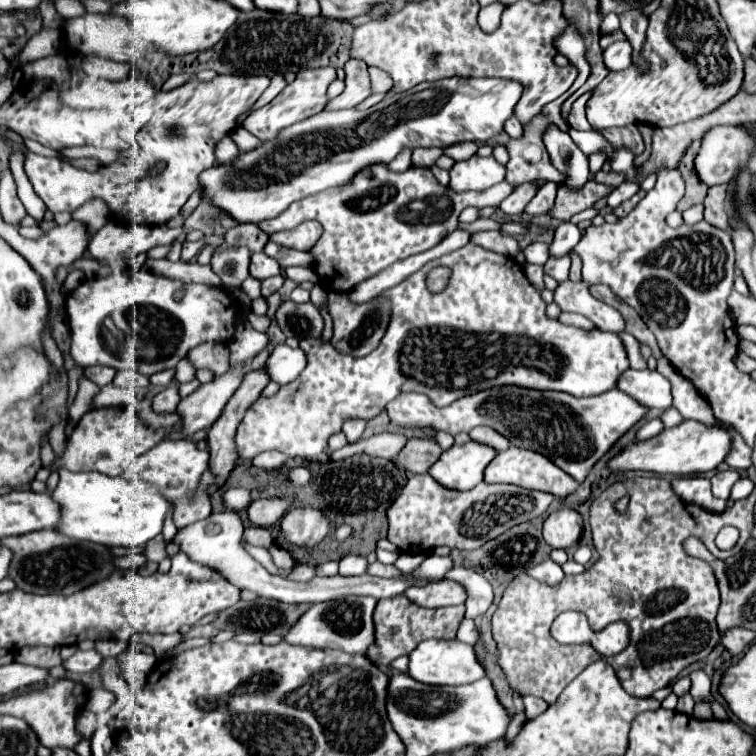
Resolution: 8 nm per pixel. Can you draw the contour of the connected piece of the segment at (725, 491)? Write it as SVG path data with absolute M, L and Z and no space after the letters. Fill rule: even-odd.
M734 469L716 473L716 475L712 477L712 493L714 493L716 497L720 497L720 499L728 499L730 489L732 489L732 485L738 481L738 477L740 477L740 475L738 475L738 471L734 471Z

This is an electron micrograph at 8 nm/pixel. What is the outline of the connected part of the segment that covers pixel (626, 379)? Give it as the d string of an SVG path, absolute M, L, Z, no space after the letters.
M628 369L620 375L618 389L630 393L648 409L666 411L672 407L672 383L658 371Z

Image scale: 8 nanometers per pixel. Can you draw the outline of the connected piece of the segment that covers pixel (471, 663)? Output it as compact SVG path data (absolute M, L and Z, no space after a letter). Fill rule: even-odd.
M428 639L428 641L422 641L410 653L408 675L416 681L426 683L426 685L468 685L468 683L482 679L486 675L486 669L478 661L476 649L472 645L466 645L458 639L452 639L452 641Z

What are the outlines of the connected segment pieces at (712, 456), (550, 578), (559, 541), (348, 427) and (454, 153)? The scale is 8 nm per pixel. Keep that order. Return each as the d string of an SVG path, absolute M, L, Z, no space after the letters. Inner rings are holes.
M682 421L672 429L664 429L658 437L632 443L620 455L616 455L608 465L614 471L654 471L654 473L672 473L672 475L690 475L706 473L716 469L732 451L732 437L722 425L704 425L700 421Z
M548 559L548 561L544 561L540 565L534 565L532 569L528 569L528 575L534 577L536 581L540 581L540 583L556 585L556 583L562 581L564 571L562 571L562 567L558 563L554 563L552 559Z
M562 507L544 521L544 539L554 549L568 549L580 541L582 515L574 509Z
M346 419L344 425L342 425L342 431L344 431L346 439L350 443L354 443L354 441L358 441L362 437L364 427L366 427L366 421L364 419Z
M466 141L466 143L456 143L456 145L452 145L452 147L446 147L446 149L444 149L444 155L452 157L454 161L462 161L462 159L466 159L466 157L472 157L476 151L478 151L478 145Z

